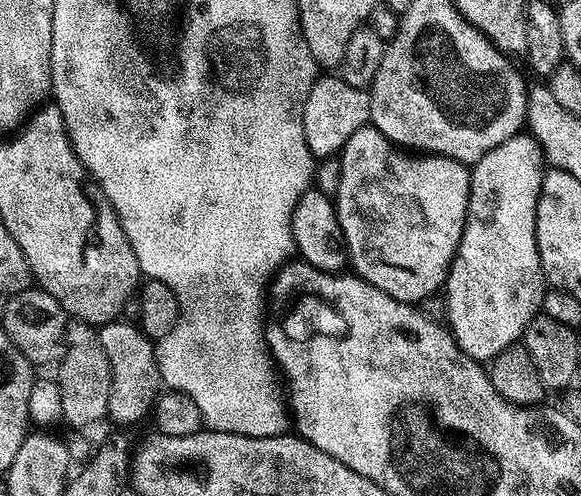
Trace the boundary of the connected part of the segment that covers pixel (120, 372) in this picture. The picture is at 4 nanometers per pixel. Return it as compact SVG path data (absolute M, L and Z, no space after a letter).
M112 321L98 328L101 349L109 357L111 392L107 413L110 422L139 423L150 416L161 394L161 380L155 360L155 343L148 339L142 327L131 321Z

